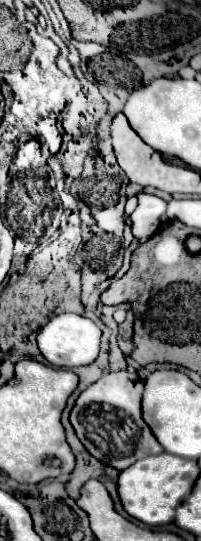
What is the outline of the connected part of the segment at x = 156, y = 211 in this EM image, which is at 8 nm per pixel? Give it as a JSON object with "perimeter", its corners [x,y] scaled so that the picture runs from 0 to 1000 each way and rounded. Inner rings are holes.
{"perimeter":[[[697,355],[687,384],[647,399],[667,440],[687,440],[697,447],[726,447],[746,436],[766,436],[816,392],[826,392],[826,373],[806,366]]]}

